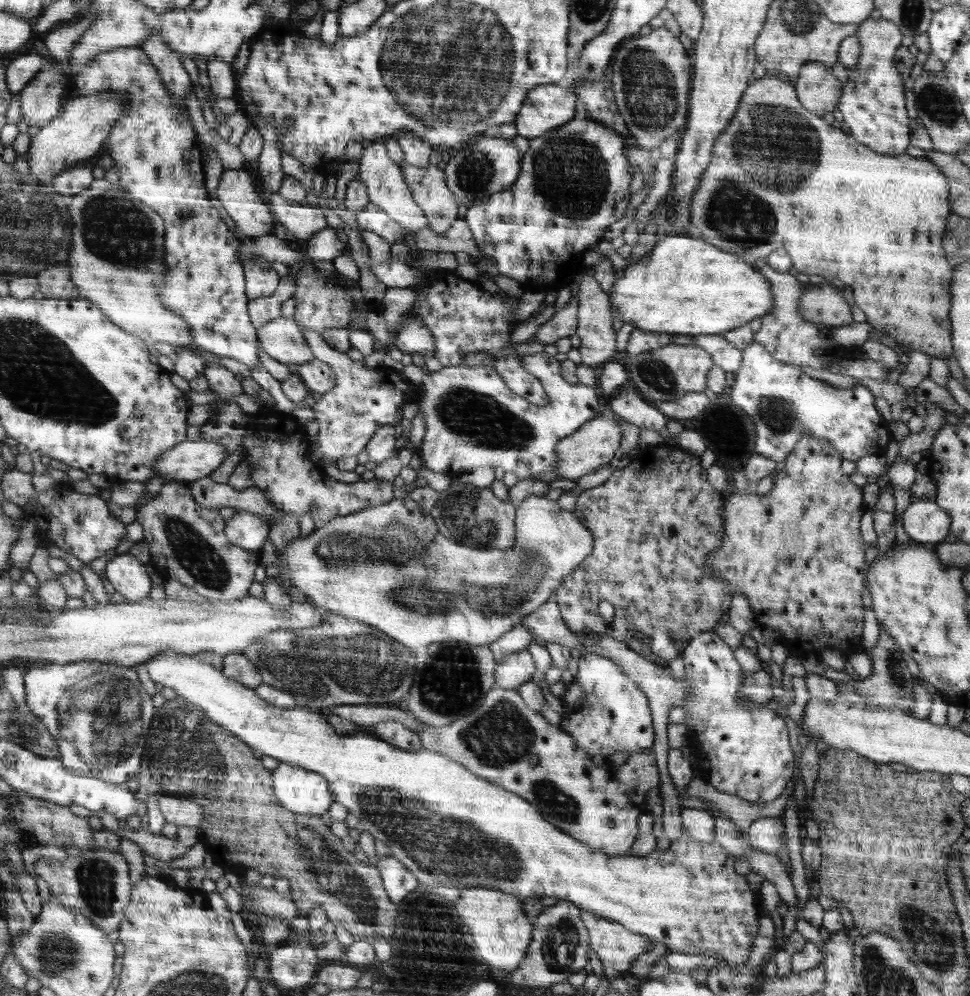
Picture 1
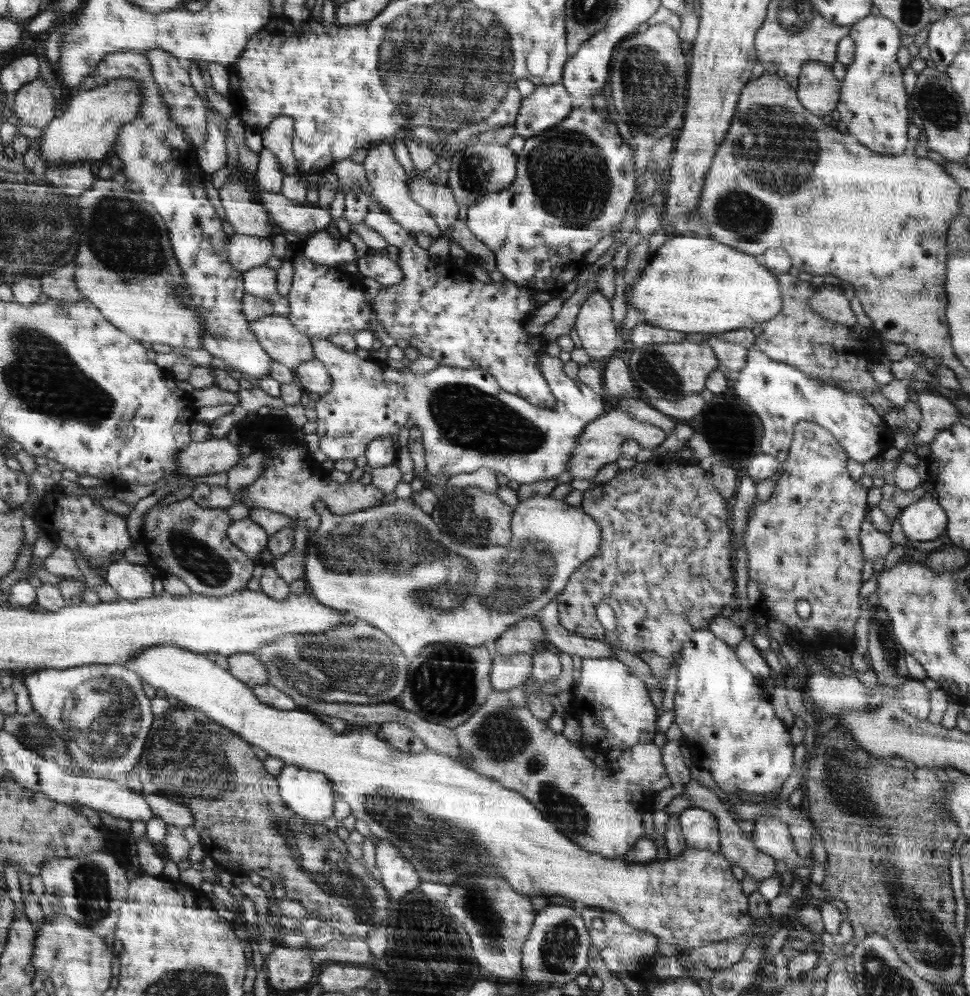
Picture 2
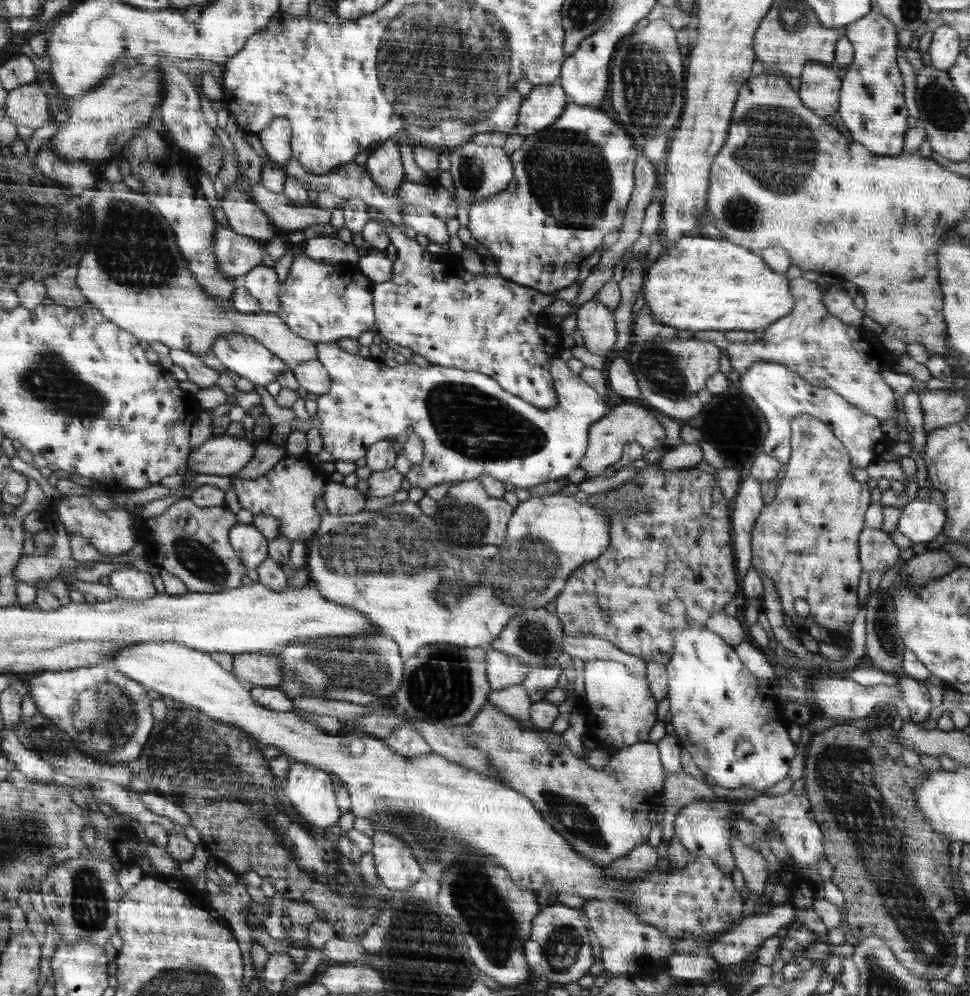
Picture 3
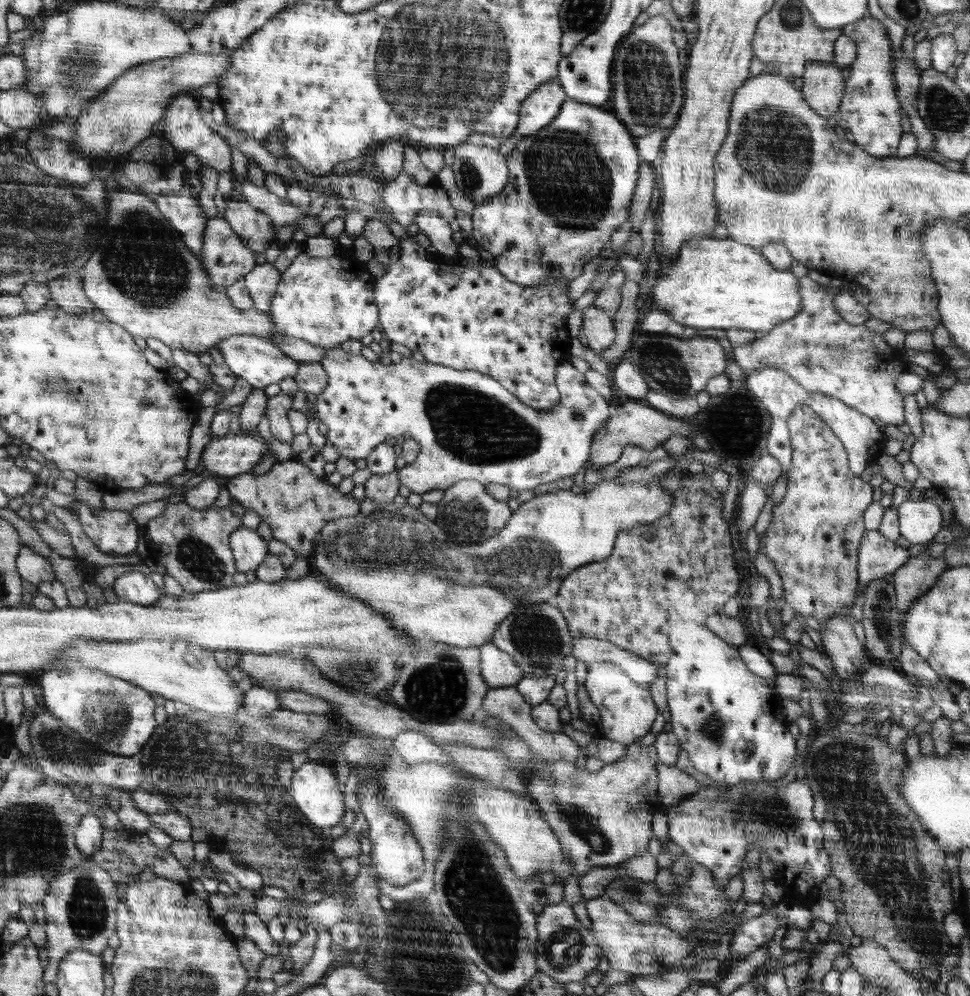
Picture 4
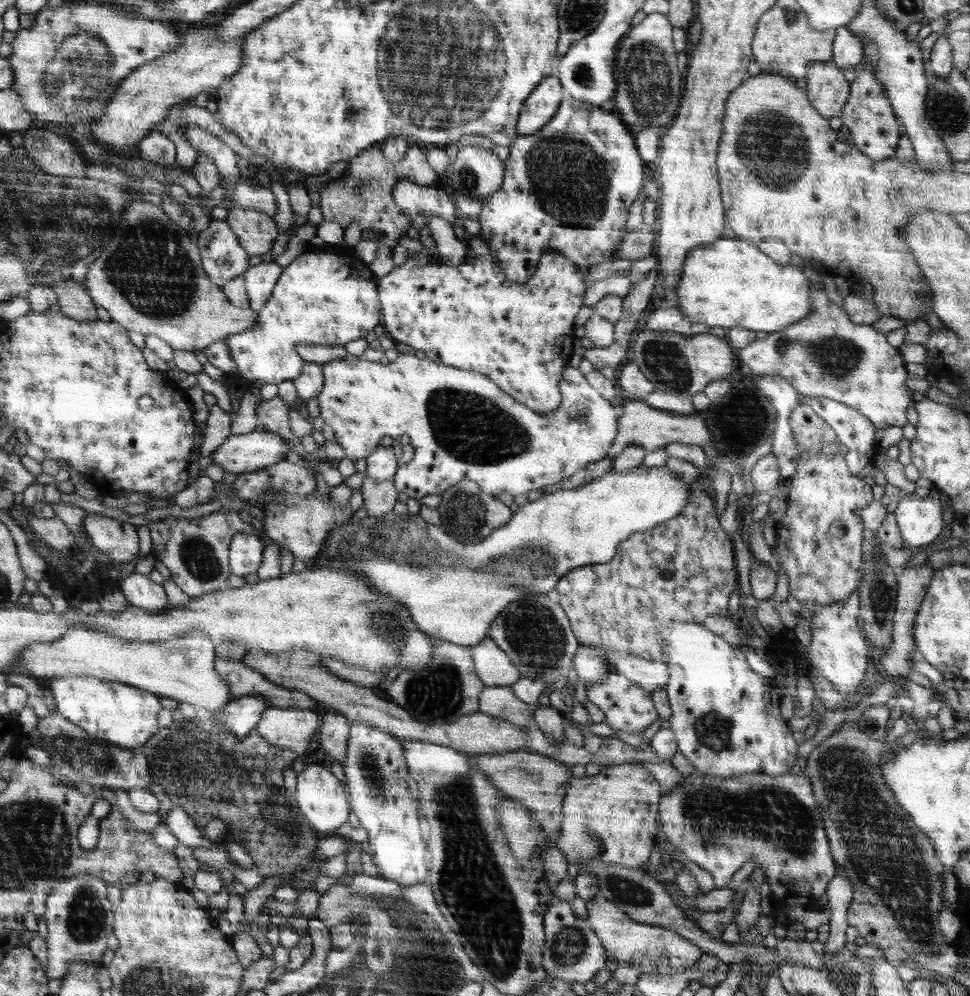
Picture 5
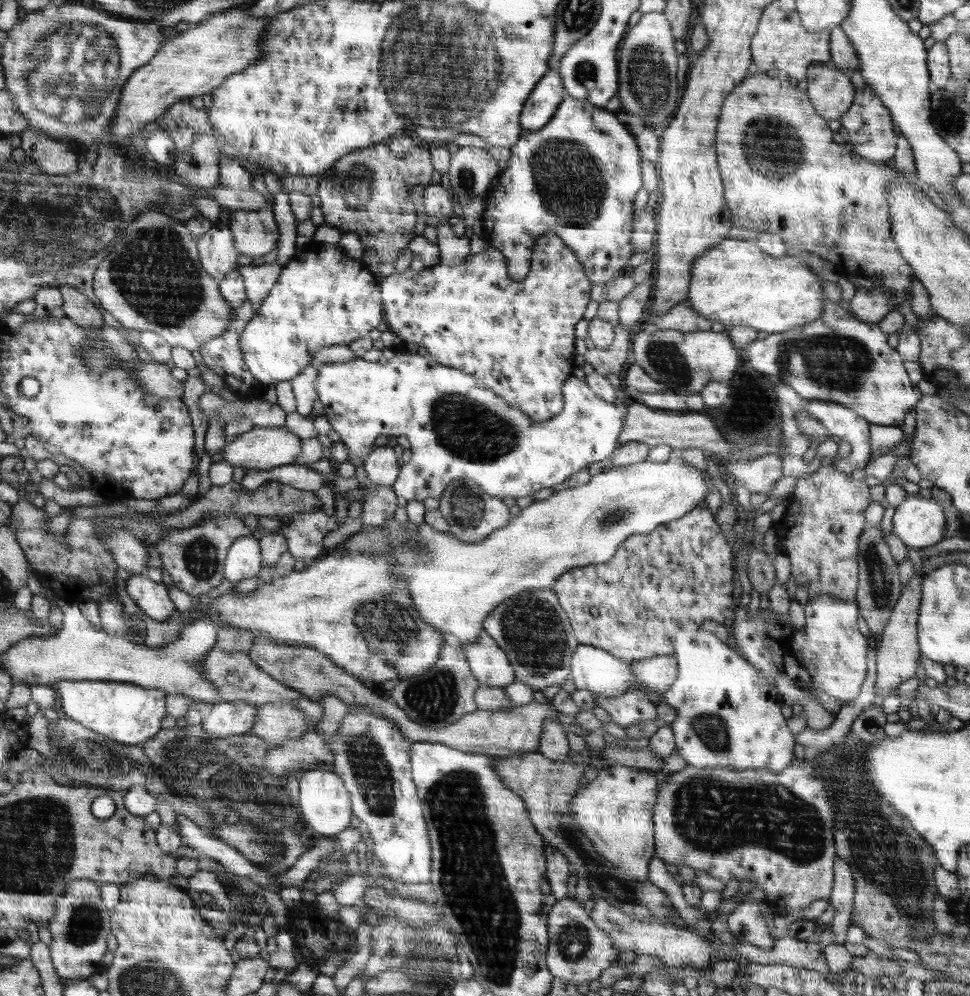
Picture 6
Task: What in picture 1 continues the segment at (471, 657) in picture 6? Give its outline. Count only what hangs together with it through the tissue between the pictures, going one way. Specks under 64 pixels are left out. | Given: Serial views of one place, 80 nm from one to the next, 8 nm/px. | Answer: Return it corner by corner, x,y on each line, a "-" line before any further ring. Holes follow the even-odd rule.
527,650
509,654
496,664
494,670
495,687
517,690
522,683
531,679
535,671
533,656

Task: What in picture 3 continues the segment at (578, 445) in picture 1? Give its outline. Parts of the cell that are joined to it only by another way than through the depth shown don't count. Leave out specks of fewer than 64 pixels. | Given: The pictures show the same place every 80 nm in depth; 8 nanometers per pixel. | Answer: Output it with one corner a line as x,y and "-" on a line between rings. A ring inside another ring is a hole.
623,403
612,409
608,416
600,419
589,432
586,454
580,459
578,468
584,471
586,477
603,475
611,465
621,460
623,448
626,444
637,442
645,451
663,446
667,440
666,427
658,416
650,409
633,403

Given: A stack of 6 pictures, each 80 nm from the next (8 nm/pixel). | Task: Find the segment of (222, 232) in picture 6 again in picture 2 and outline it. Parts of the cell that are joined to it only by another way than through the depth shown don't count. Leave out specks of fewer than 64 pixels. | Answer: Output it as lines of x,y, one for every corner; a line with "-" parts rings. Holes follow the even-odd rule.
228,229
226,241
226,256
228,264
240,272
250,268
266,265
272,258
274,246
272,240
266,237
251,237
233,233

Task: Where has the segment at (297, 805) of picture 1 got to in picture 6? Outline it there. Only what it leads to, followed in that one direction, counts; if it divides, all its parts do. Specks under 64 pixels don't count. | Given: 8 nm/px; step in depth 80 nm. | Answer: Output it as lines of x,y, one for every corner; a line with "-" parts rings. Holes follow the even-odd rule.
310,769
303,772
299,781
298,805
300,812
304,814
306,825
312,832
318,832
318,836
330,838
348,828
352,812
350,812
351,794
344,788
343,777
338,778
333,770

